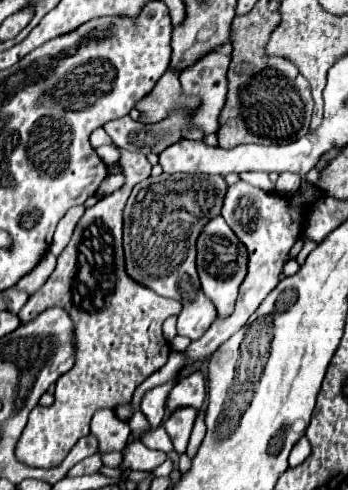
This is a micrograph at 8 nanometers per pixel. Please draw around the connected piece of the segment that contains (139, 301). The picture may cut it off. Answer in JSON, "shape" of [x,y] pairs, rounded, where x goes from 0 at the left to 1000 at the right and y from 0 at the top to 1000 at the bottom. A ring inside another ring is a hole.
{"shape":[[[348,306],[348,339],[359,380],[244,429],[204,494],[164,527],[141,576],[89,600],[55,637],[60,657],[83,657],[124,633],[170,624],[210,649],[221,694],[216,747],[164,776],[158,824],[101,829],[49,902],[49,939],[95,955],[152,955],[175,947],[221,898],[256,886],[256,857],[273,837],[330,837],[342,824],[376,820],[382,796],[474,747],[486,731],[486,698],[468,690],[468,657],[520,637],[520,616],[468,608],[382,576],[359,559],[348,502],[359,412],[376,384],[428,363],[434,335],[405,310]]]}

